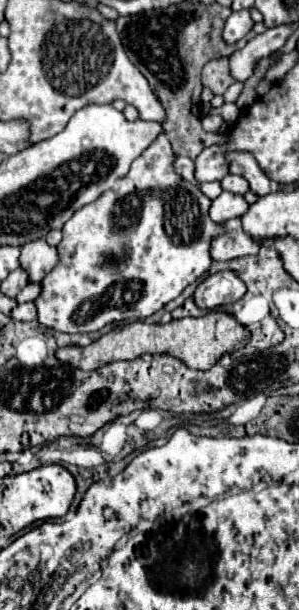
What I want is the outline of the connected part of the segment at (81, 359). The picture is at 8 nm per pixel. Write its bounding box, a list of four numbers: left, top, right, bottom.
[55,312,249,370]

